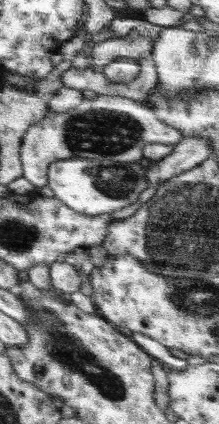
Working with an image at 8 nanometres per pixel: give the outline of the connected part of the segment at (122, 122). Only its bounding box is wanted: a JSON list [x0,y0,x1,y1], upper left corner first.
[20,95,184,189]

